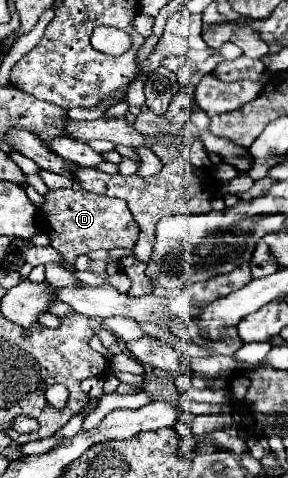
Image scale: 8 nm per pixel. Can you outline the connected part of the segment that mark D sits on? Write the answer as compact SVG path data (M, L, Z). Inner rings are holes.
M83 188L51 190L45 194L45 202L39 210L39 226L51 238L51 246L73 266L75 258L89 250L111 250L111 248L133 248L139 238L137 222L127 208L125 200L107 198Z

